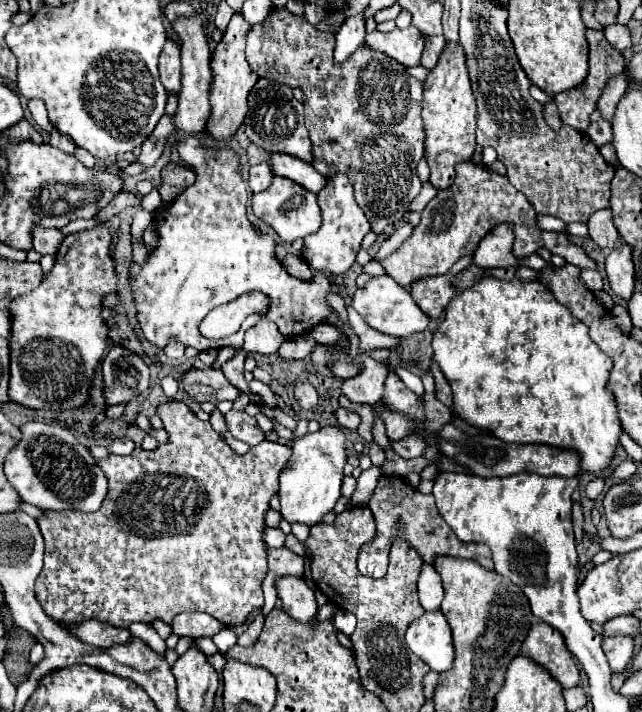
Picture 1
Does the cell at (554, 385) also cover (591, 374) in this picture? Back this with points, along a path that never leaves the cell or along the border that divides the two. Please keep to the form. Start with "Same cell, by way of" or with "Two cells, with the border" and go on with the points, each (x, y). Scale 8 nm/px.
Same cell, by way of (591, 376)

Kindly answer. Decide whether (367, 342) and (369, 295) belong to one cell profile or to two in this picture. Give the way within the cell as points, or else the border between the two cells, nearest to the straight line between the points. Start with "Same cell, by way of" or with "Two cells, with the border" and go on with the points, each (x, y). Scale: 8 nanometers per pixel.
Two cells, with the border (349, 303), (364, 318), (368, 326), (382, 334), (399, 338), (402, 342)

